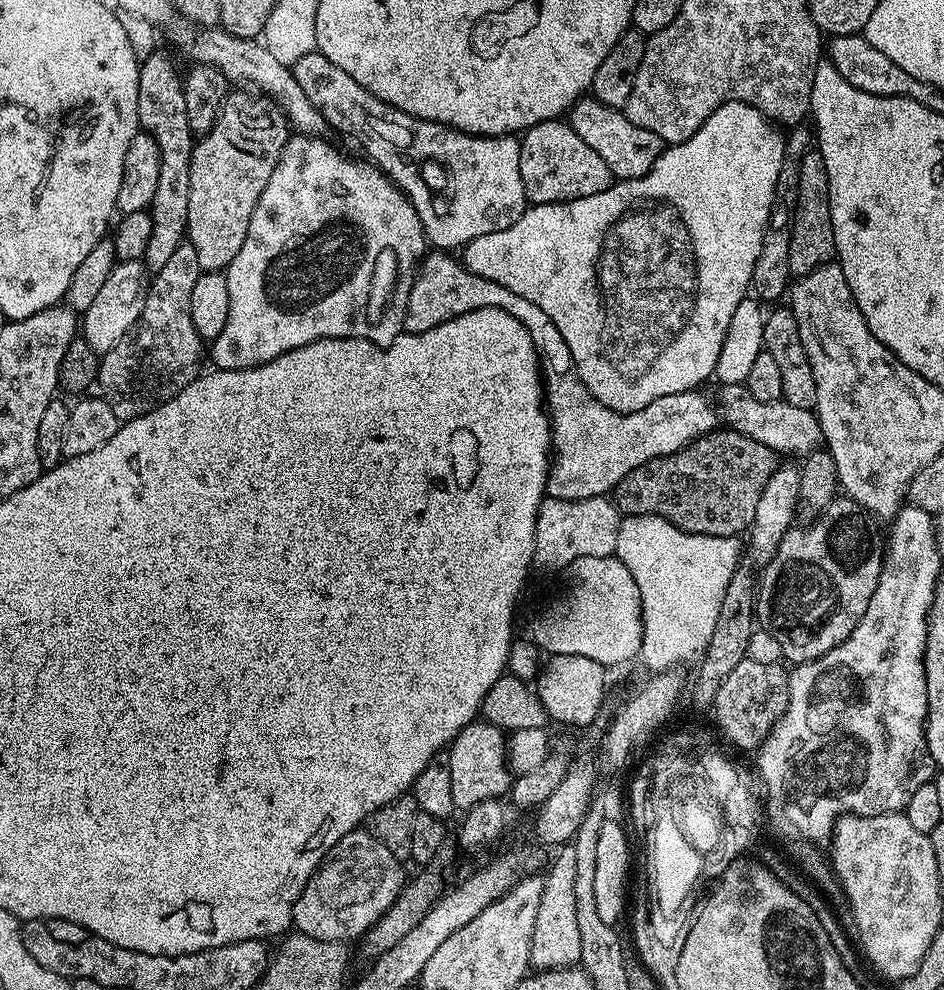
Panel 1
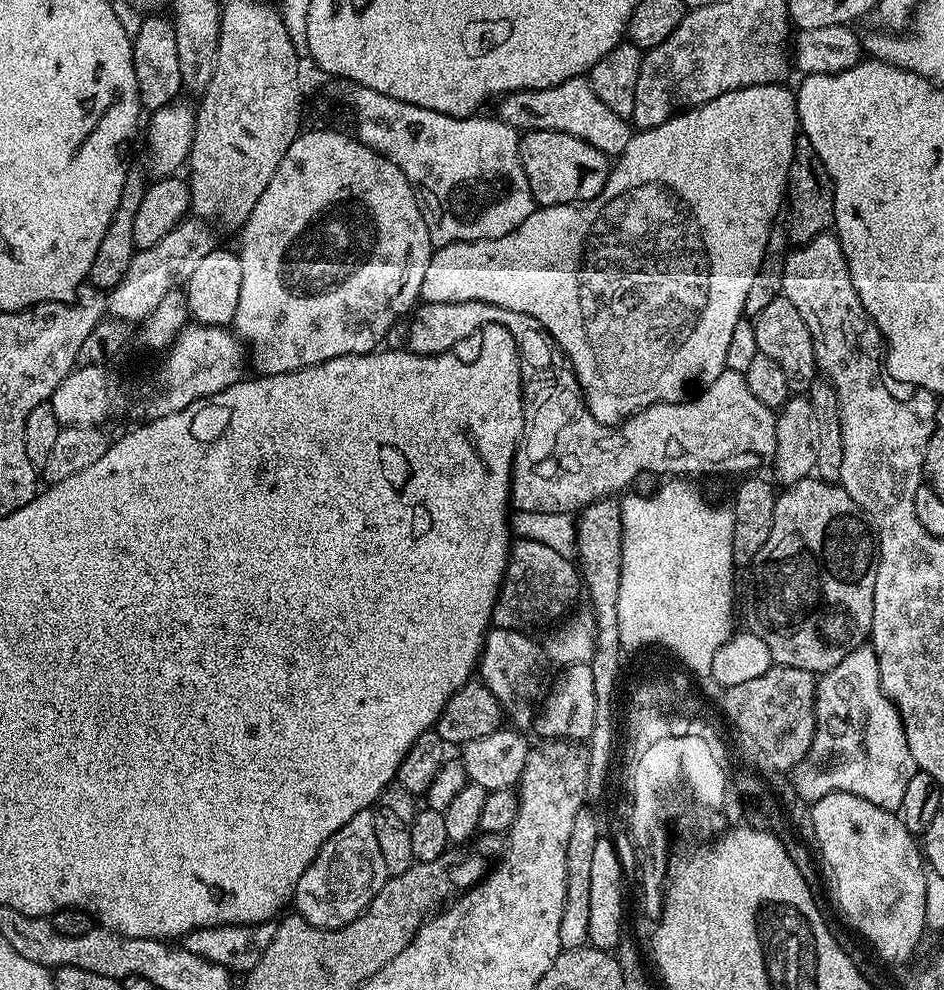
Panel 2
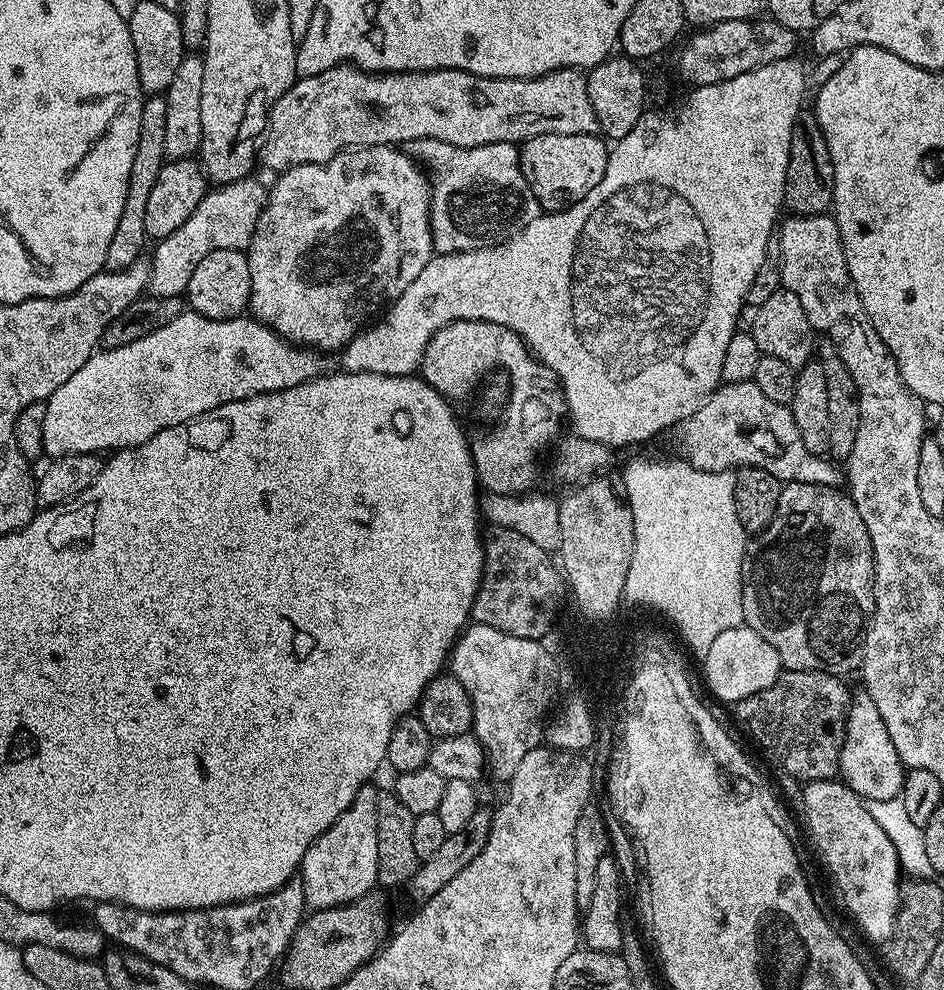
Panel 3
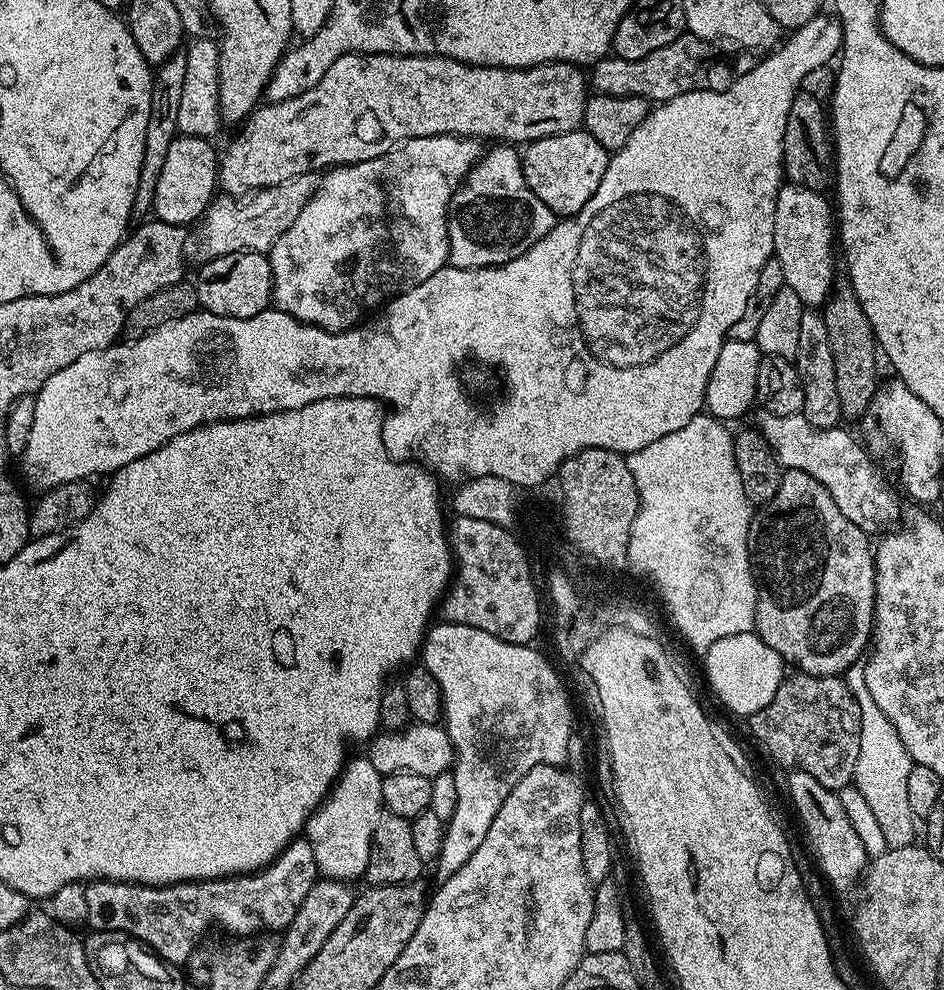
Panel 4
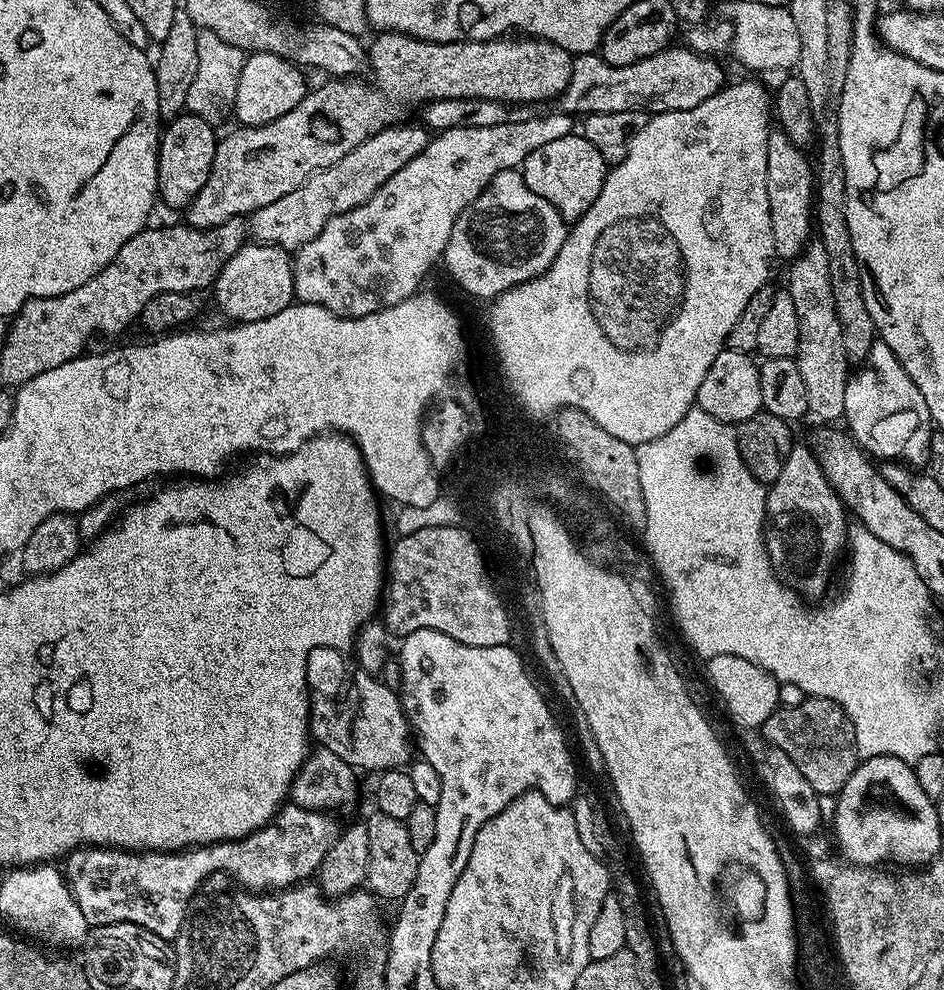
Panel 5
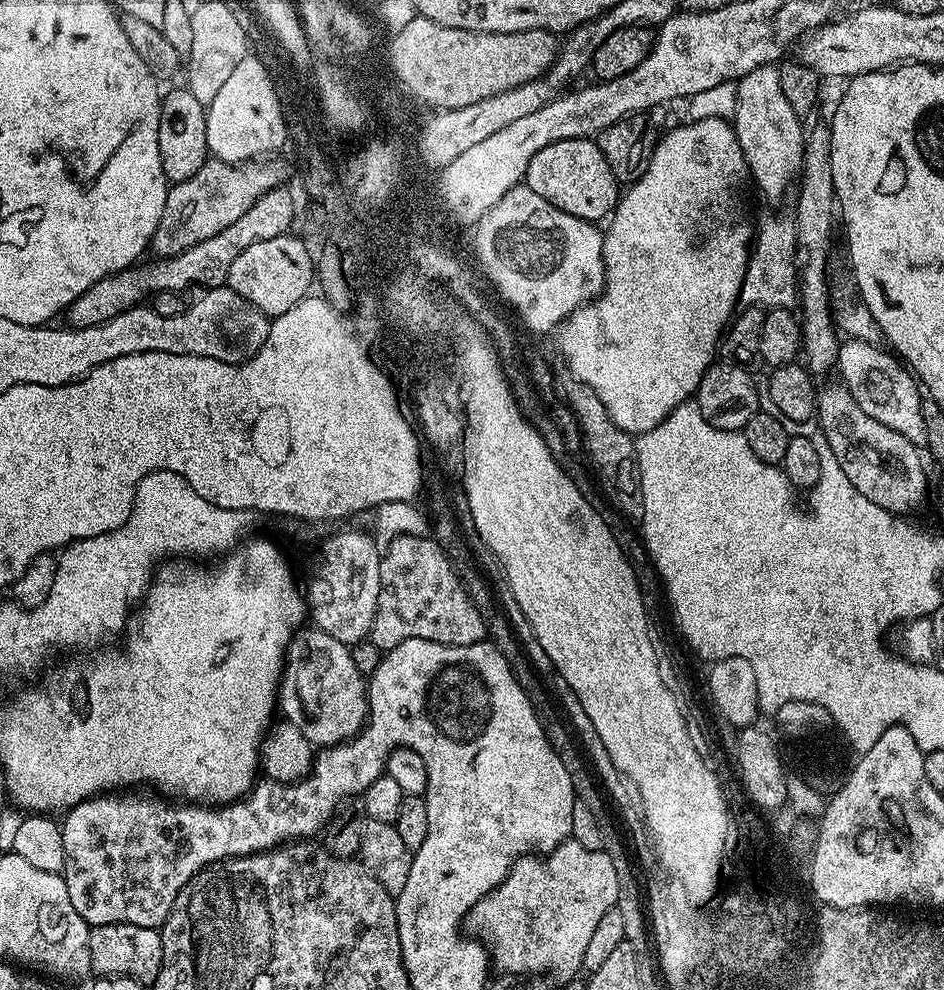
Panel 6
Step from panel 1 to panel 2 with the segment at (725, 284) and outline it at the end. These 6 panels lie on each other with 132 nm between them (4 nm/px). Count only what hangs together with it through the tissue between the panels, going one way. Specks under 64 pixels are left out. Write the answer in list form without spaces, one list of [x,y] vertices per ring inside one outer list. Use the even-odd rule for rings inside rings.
[[[755,84],[730,90],[697,108],[689,108],[671,116],[658,126],[633,131],[626,142],[626,150],[620,153],[608,173],[602,194],[593,200],[579,204],[556,204],[552,208],[540,206],[528,215],[526,222],[502,238],[463,240],[435,249],[430,264],[426,266],[426,278],[422,278],[420,300],[425,304],[477,300],[497,304],[506,310],[530,314],[530,318],[544,327],[544,331],[556,341],[561,352],[572,363],[580,390],[588,401],[588,409],[600,424],[619,425],[652,404],[679,404],[681,400],[689,399],[693,390],[714,382],[718,374],[726,371],[724,363],[730,337],[734,335],[734,326],[738,326],[745,315],[746,294],[754,282],[754,274],[758,274],[758,266],[764,261],[768,241],[773,235],[772,223],[779,212],[781,215],[786,200],[786,181],[797,135],[796,93],[784,84]]]

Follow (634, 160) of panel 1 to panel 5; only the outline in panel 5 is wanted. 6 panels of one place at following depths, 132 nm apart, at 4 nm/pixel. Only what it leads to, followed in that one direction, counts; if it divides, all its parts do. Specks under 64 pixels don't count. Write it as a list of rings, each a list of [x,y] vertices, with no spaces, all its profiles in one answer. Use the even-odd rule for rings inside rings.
[[[380,32],[377,37],[366,48],[367,67],[372,68],[376,84],[367,84],[363,78],[325,79],[325,84],[321,88],[313,87],[309,90],[302,102],[290,110],[290,114],[282,114],[282,118],[274,118],[274,122],[257,128],[236,126],[225,140],[223,137],[217,143],[206,186],[202,186],[202,190],[198,190],[196,197],[188,204],[187,223],[194,228],[213,228],[226,223],[230,218],[244,218],[262,206],[270,206],[270,202],[278,202],[278,198],[290,194],[290,190],[298,190],[308,183],[308,177],[313,172],[321,172],[323,168],[338,162],[338,158],[350,154],[350,150],[366,142],[368,136],[407,121],[411,117],[408,115],[412,108],[419,109],[434,100],[462,98],[494,99],[509,105],[540,106],[543,100],[552,102],[559,98],[571,82],[573,53],[562,50],[562,46],[549,40],[497,38],[439,44],[416,40],[401,32]]]

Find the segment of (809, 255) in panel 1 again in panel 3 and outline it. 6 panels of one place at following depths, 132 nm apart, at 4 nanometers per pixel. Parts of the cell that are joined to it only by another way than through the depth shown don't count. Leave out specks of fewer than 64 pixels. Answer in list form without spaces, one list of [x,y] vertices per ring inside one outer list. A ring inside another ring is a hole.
[[[801,110],[796,116],[790,138],[790,158],[784,183],[784,204],[789,213],[798,216],[818,216],[832,208],[834,170],[826,146],[826,138],[816,122],[816,113]]]

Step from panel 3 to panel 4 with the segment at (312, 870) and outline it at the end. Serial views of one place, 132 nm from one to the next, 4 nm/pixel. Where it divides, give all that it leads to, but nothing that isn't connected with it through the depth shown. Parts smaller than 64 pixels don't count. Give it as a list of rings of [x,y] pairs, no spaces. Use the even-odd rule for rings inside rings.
[[[367,758],[349,759],[340,769],[340,776],[332,785],[331,792],[312,813],[306,825],[306,839],[314,850],[317,873],[323,879],[356,882],[356,879],[359,881],[363,877],[366,866],[370,862],[370,842],[374,834],[374,826],[378,822],[380,813],[384,811],[384,803],[382,802],[383,781],[384,777],[380,775],[380,772],[374,770],[374,762],[370,762]]]

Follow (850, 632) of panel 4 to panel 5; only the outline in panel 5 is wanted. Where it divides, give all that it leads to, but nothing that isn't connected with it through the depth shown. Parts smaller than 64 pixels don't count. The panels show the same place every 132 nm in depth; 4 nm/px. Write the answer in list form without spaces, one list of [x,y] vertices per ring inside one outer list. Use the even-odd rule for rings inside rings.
[[[793,443],[782,474],[768,488],[766,502],[764,545],[777,576],[801,597],[823,597],[836,563],[845,555],[849,527],[844,503],[820,469],[815,451],[809,445]]]

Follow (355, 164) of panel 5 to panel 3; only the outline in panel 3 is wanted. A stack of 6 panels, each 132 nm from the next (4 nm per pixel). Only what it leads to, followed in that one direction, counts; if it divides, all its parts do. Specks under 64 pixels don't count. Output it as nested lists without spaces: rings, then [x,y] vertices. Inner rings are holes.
[[[256,178],[235,180],[232,184],[221,184],[215,190],[205,191],[194,214],[190,214],[190,218],[186,218],[186,222],[182,222],[182,226],[178,226],[174,234],[159,241],[152,256],[150,252],[152,273],[148,279],[147,291],[158,297],[183,297],[188,291],[190,277],[198,267],[198,262],[202,262],[206,254],[214,254],[214,250],[247,249],[252,243],[256,224],[264,213],[268,194],[269,189],[263,188]]]

